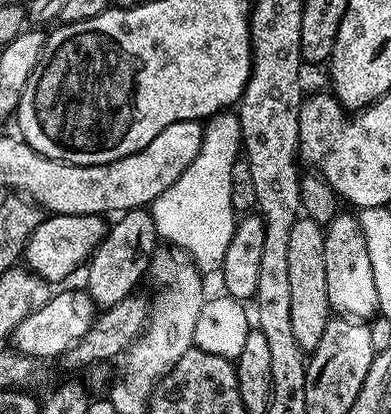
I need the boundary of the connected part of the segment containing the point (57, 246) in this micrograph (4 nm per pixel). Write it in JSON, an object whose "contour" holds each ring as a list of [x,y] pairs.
{"contour":[[[53,215],[41,218],[40,224],[28,239],[22,256],[27,270],[42,277],[49,285],[60,285],[76,270],[83,268],[96,252],[97,245],[103,241],[109,224],[102,215]]]}

